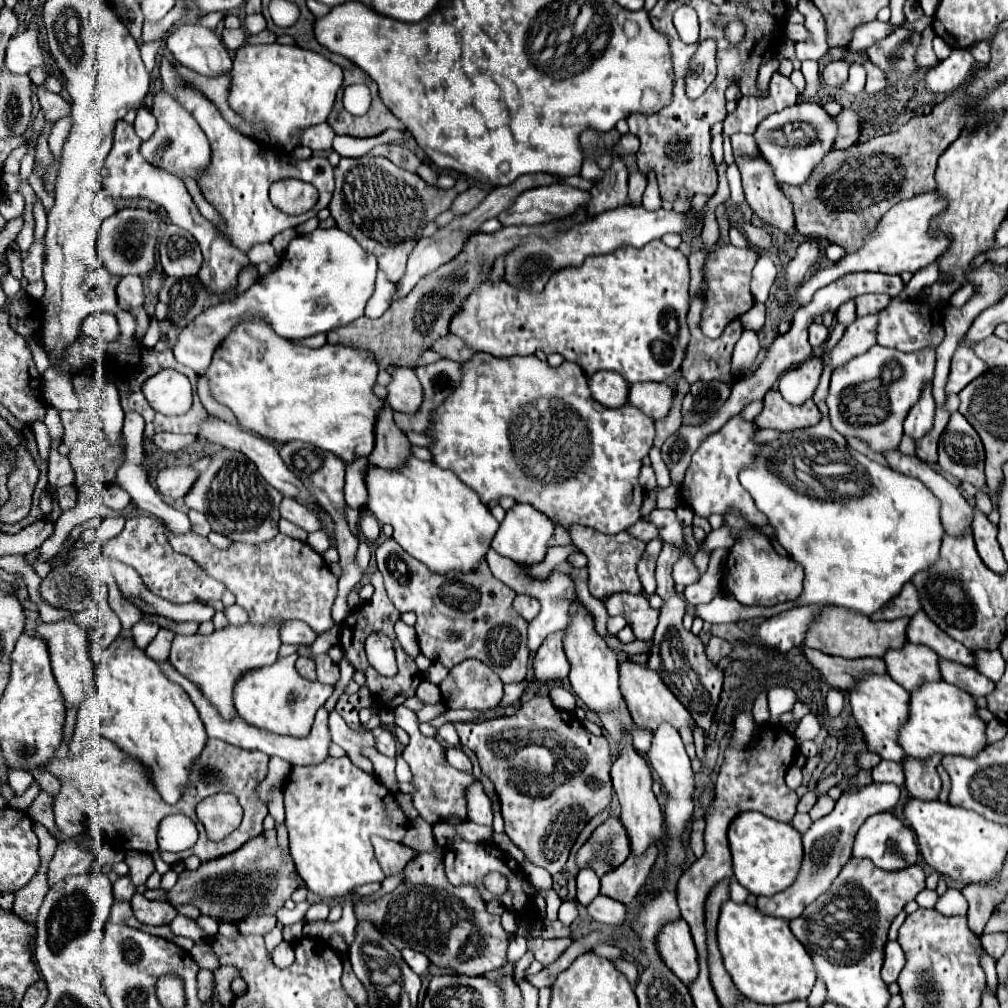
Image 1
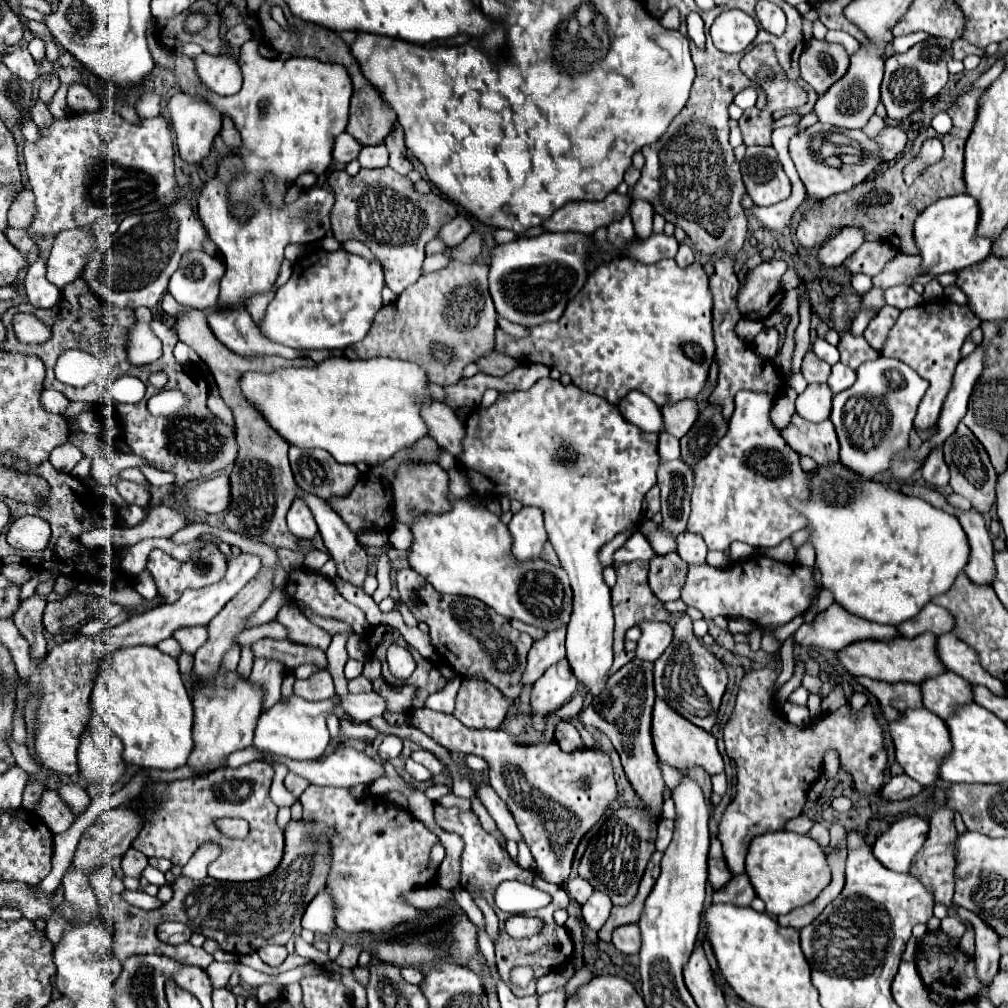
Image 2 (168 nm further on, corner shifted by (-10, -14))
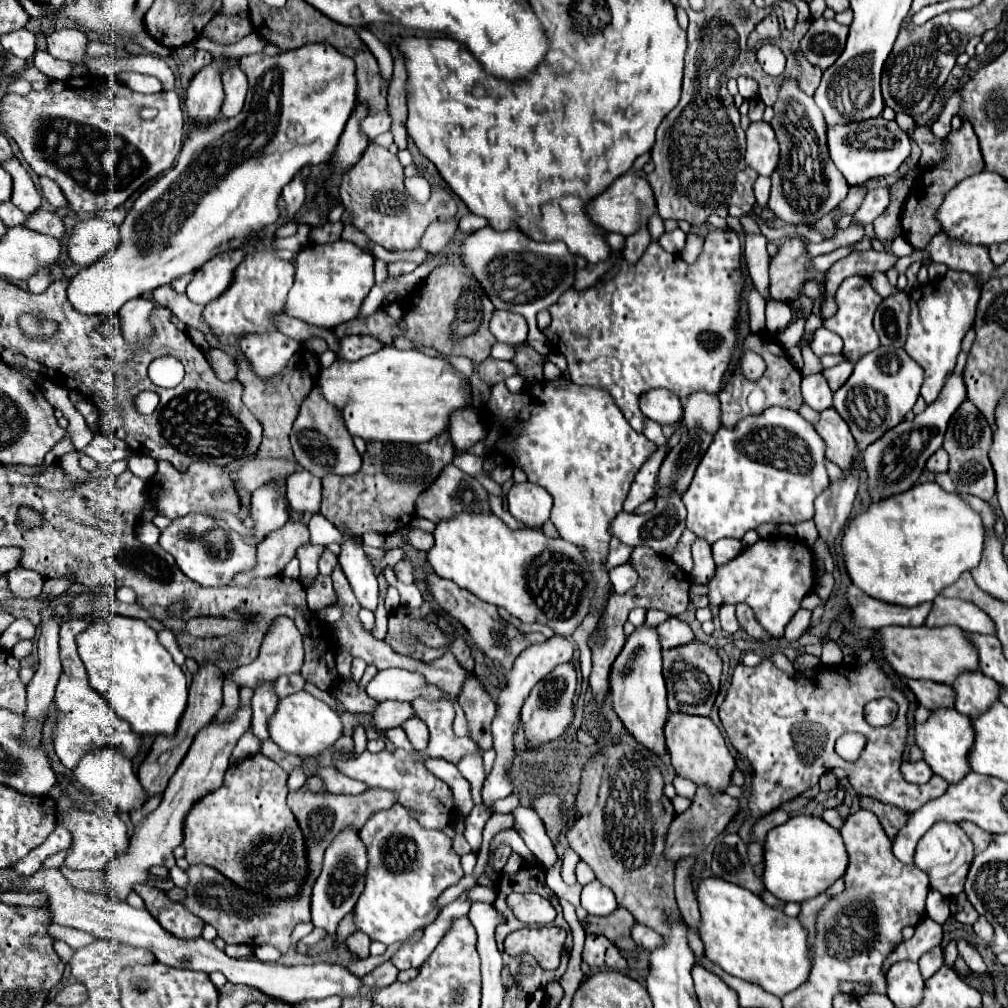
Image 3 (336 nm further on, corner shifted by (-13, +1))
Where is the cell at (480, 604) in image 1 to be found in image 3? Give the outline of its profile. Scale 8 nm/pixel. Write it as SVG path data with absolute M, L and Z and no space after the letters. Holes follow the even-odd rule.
M436 573L428 575L428 587L430 587L430 595L436 601L436 605L440 605L444 611L448 611L456 621L460 621L464 625L464 629L468 631L468 637L476 643L476 647L492 661L498 661L500 667L504 671L510 671L514 665L514 659L528 649L530 645L536 643L544 643L546 637L542 633L530 633L530 635L522 635L520 631L516 631L512 625L504 623L496 611L494 605L480 601L476 595L472 595L466 589L460 589L456 583L438 577Z

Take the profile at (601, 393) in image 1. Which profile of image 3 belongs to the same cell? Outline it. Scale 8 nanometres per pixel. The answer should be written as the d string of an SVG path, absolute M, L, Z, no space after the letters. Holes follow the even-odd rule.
M654 389L640 397L640 411L660 423L660 425L674 425L682 421L682 403L680 399L668 389Z

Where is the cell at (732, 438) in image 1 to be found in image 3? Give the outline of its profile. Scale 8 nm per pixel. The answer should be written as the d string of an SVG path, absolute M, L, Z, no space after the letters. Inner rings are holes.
M770 407L760 415L744 417L734 429L722 427L714 441L710 443L706 455L702 457L696 475L684 493L682 501L688 509L686 527L696 533L696 537L706 539L714 545L718 539L742 535L750 529L756 529L762 523L800 523L814 517L814 499L830 485L824 455L826 445L800 413L784 407Z

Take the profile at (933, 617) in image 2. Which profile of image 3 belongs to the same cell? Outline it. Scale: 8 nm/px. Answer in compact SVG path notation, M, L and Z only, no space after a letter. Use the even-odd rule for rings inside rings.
M938 595L934 599L934 607L926 619L928 627L944 627L944 625L958 625L968 633L980 635L996 635L994 621L980 611L976 605L960 601L960 599L946 599Z

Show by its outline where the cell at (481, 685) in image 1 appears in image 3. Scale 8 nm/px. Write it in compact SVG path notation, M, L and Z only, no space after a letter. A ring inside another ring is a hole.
M476 677L476 679L468 679L464 683L458 703L466 715L468 737L472 741L476 741L482 751L492 749L490 725L496 715L496 699L482 687L482 683Z

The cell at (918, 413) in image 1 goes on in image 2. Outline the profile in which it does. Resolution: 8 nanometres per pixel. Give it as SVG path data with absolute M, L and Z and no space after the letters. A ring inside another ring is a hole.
M941 298L941 300L923 302L915 308L903 310L899 320L891 328L889 338L881 350L881 356L899 358L907 366L911 366L917 374L921 374L923 378L927 378L931 382L929 390L925 392L925 396L919 404L919 412L915 416L917 430L929 430L929 428L937 426L937 420L943 410L943 402L951 388L951 378L953 378L955 366L961 360L963 340L971 330L979 328L979 324L981 324L981 320L969 310L969 306L959 306L959 304L951 302L949 298Z

